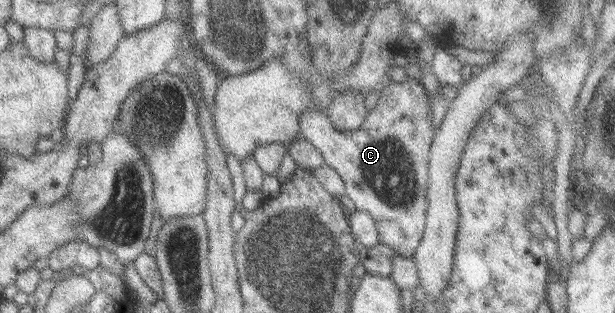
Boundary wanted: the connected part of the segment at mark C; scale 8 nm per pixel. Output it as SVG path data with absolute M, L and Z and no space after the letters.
M407 77L400 82L389 81L377 94L379 98L375 106L368 110L355 131L342 132L334 128L323 108L307 108L297 118L298 136L315 147L324 165L339 175L344 195L351 200L355 210L371 217L378 233L378 243L390 247L395 256L409 258L420 243L425 224L428 151L435 127L431 122L426 91L420 80Z

